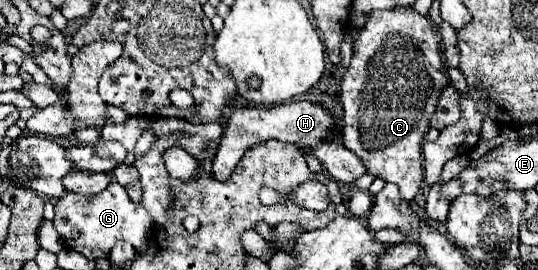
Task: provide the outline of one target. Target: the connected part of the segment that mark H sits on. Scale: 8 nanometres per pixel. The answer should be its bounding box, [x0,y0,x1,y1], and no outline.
[213,101,333,181]

